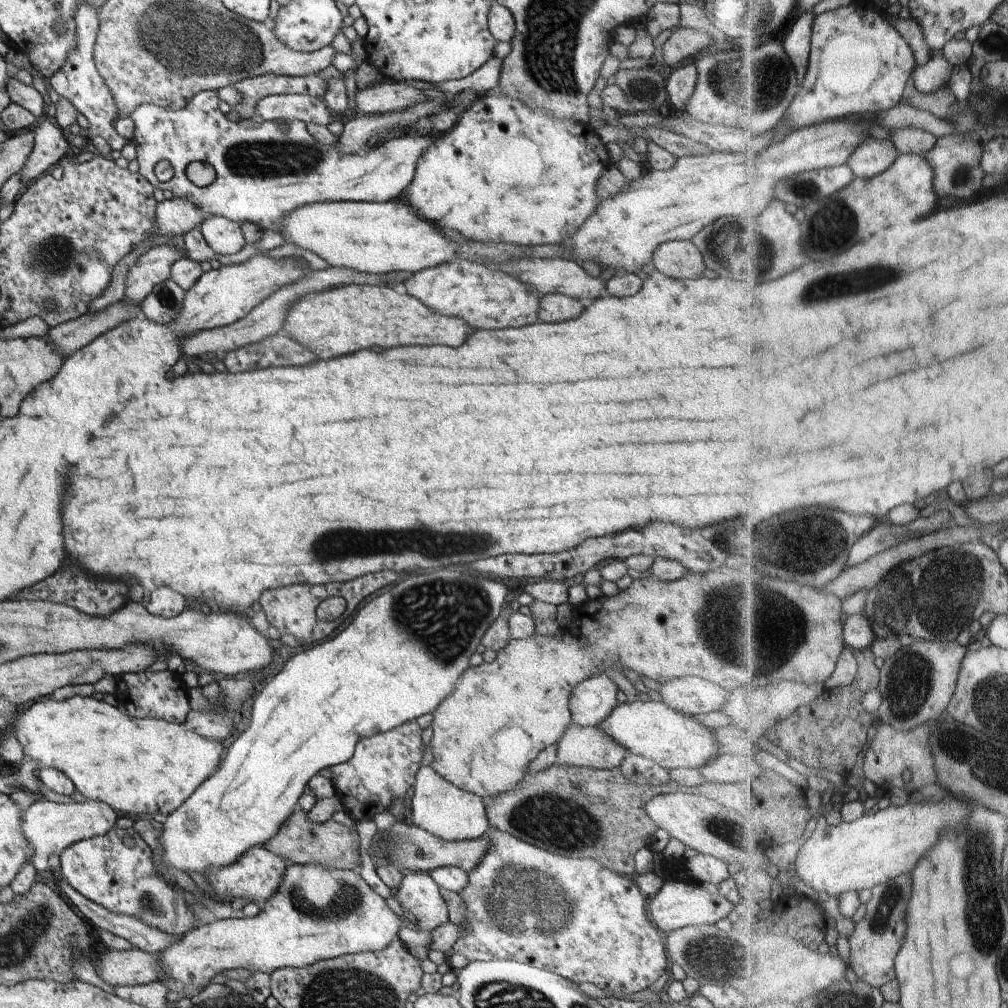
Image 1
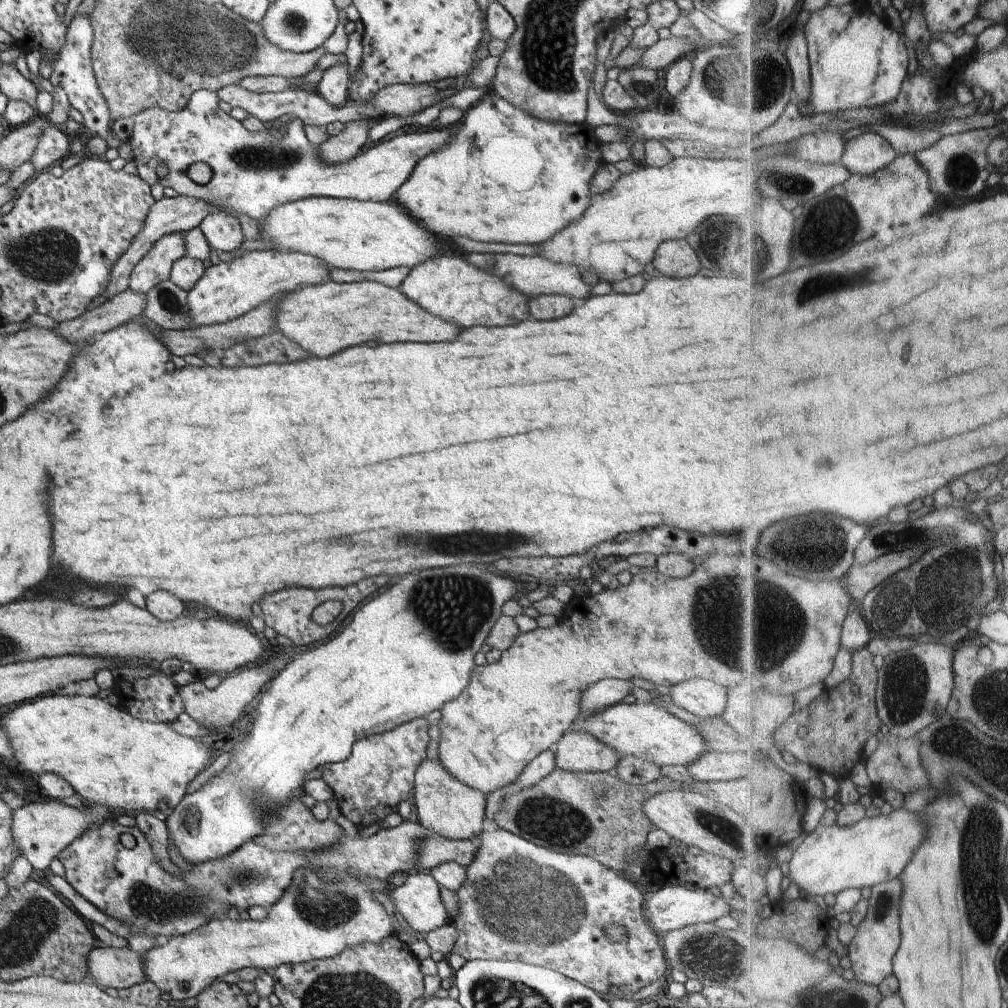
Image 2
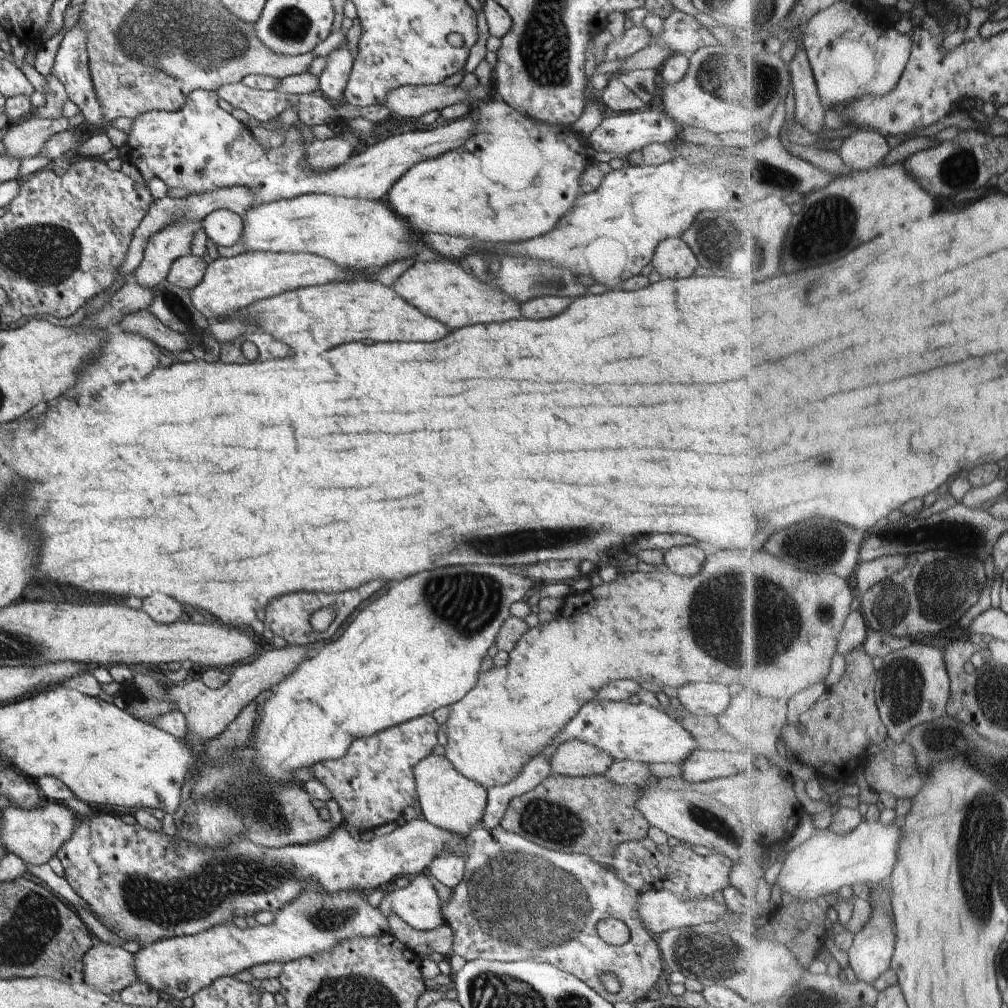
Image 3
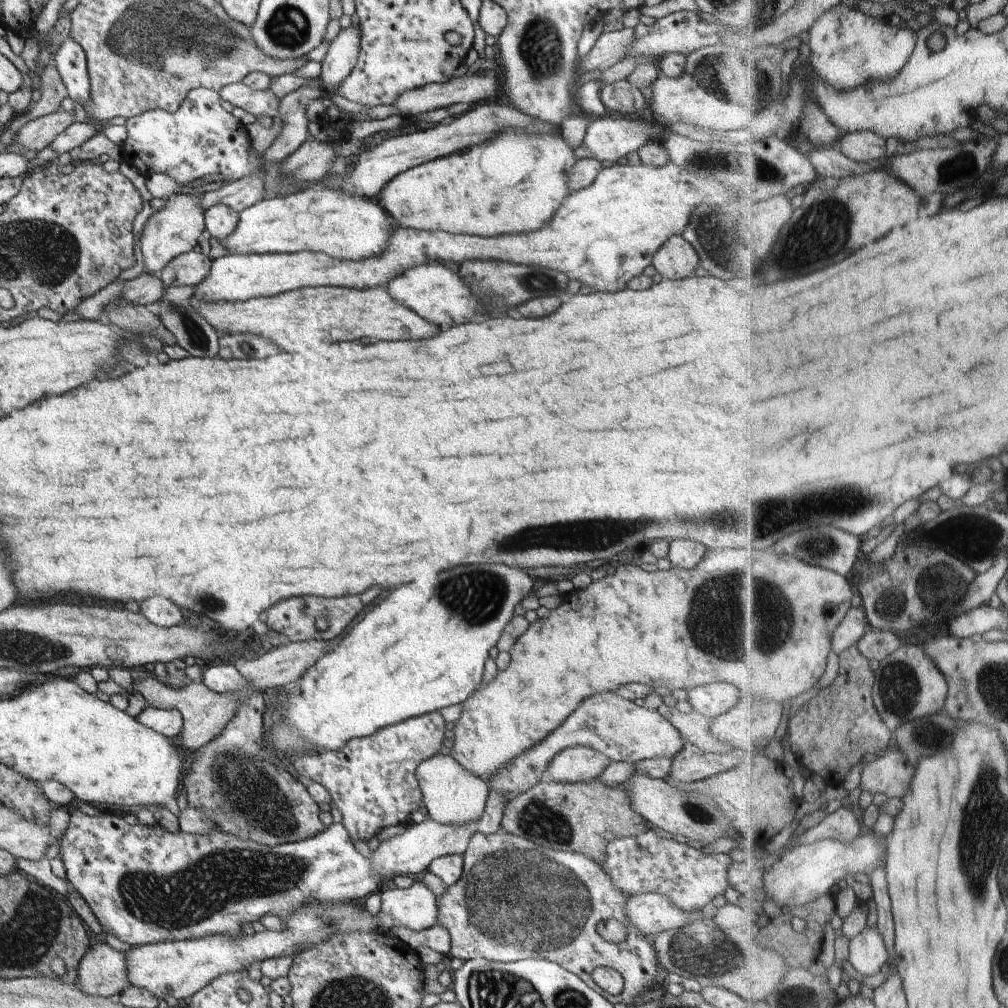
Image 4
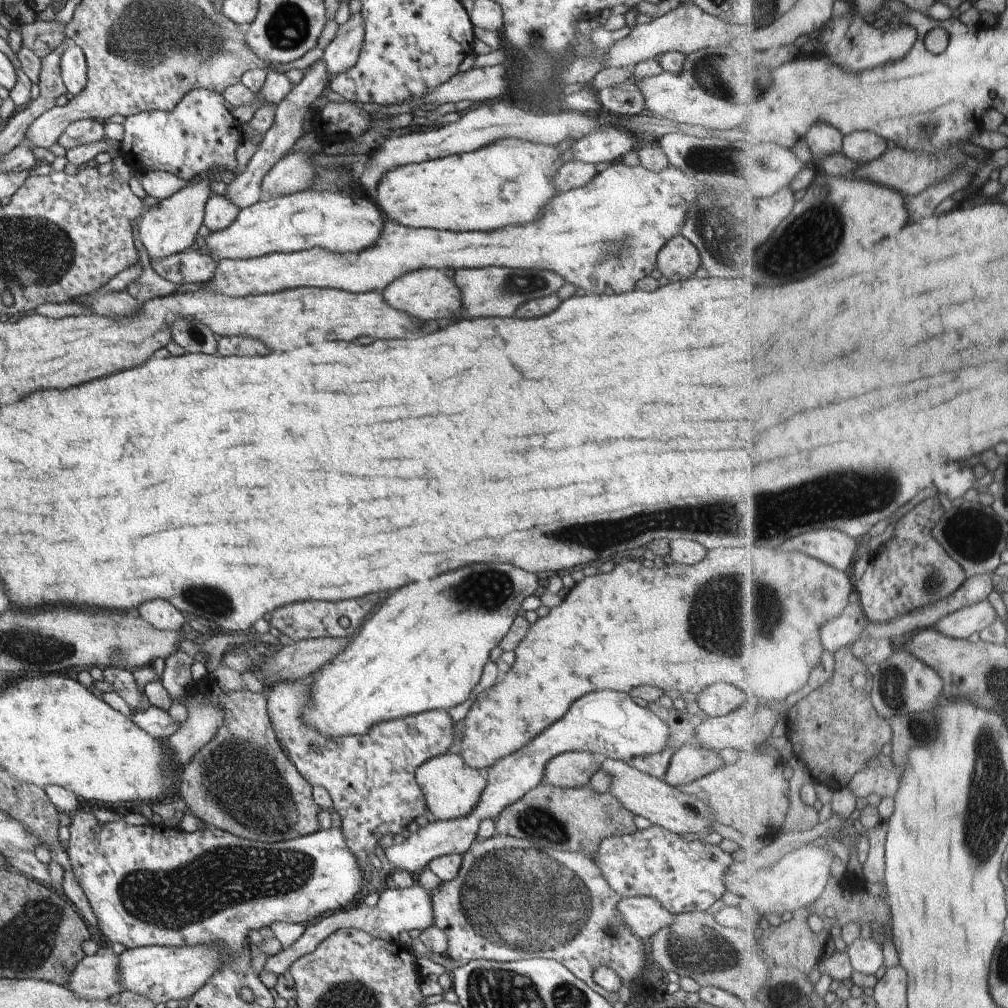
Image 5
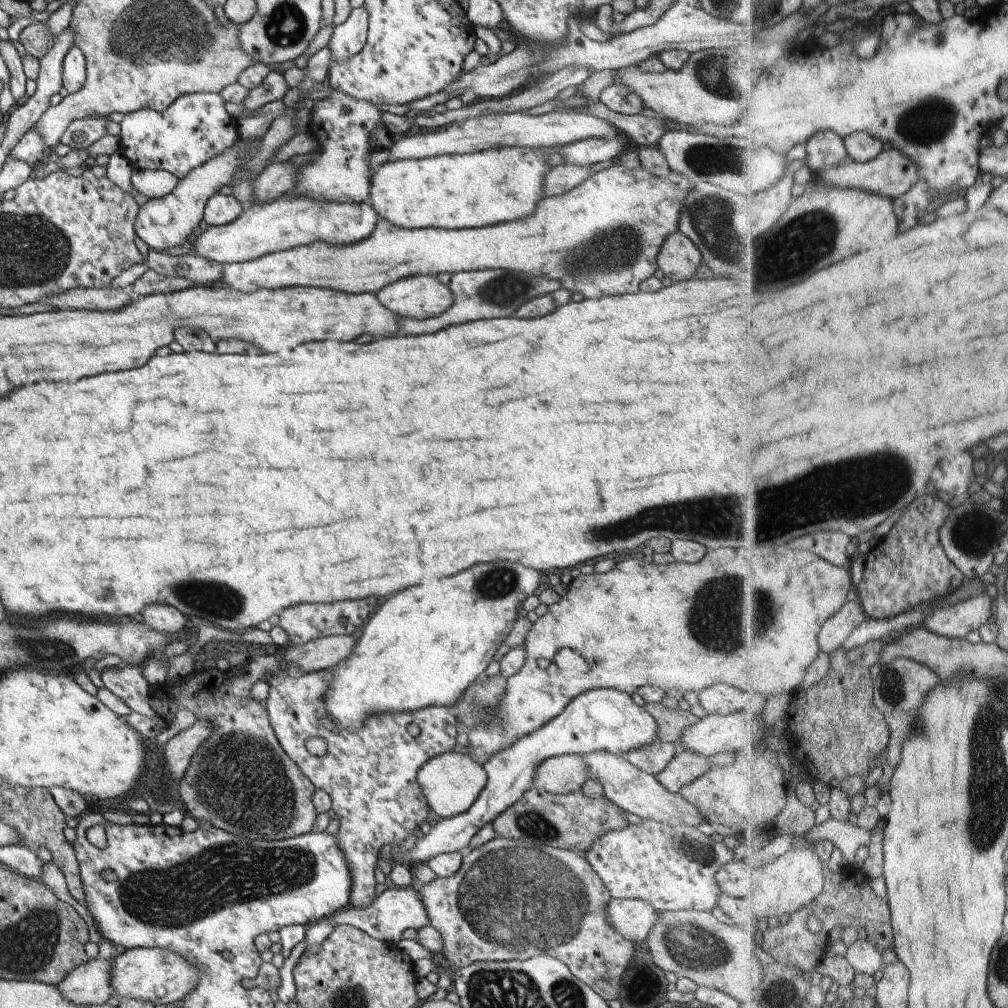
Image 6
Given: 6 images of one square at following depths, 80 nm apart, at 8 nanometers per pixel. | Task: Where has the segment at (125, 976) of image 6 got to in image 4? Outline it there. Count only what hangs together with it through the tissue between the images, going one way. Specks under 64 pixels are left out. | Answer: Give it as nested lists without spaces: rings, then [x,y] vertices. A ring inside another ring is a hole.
[[[359,902],[305,905],[284,922],[287,928],[282,932],[265,929],[255,933],[254,936],[212,935],[201,939],[166,941],[132,947],[130,951],[124,953],[128,982],[147,990],[158,1000],[164,996],[182,1000],[202,990],[214,980],[214,977],[222,973],[230,974],[247,969],[256,960],[262,962],[274,957],[298,954],[340,931],[378,930],[378,918],[368,913]]]

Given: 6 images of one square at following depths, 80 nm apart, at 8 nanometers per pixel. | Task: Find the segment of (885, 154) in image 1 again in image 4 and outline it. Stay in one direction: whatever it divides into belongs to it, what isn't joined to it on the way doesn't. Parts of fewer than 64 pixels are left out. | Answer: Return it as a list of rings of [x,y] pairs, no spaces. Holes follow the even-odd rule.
[[[874,131],[847,133],[841,140],[841,149],[857,161],[870,162],[885,156],[888,140]]]

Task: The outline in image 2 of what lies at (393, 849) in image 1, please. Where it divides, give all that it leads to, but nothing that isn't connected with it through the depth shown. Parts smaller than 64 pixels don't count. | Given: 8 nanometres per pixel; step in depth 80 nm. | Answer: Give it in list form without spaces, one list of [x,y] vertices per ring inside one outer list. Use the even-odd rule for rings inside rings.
[[[429,832],[419,845],[419,857],[417,858],[419,869],[417,871],[428,872],[433,866],[450,860],[466,868],[474,858],[478,845],[474,839],[447,839]]]

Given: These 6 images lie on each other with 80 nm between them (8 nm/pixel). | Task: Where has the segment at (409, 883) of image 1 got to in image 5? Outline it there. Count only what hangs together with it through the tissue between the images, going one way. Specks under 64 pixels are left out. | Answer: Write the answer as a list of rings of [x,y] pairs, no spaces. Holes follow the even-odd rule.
[[[410,885],[408,888],[388,888],[379,890],[379,900],[374,907],[369,907],[364,902],[355,903],[346,909],[333,911],[320,919],[306,923],[303,935],[287,949],[275,955],[270,955],[265,963],[265,968],[277,976],[288,970],[296,959],[311,953],[327,936],[339,928],[355,928],[368,932],[370,936],[385,941],[399,943],[400,932],[406,930],[426,930],[434,925],[431,896],[423,887]]]

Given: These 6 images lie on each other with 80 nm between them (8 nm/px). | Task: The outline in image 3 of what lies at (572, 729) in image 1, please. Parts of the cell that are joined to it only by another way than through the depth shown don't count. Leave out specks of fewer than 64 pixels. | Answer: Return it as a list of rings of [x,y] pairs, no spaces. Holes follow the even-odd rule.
[[[576,739],[562,743],[550,759],[552,774],[567,777],[604,775],[614,762],[607,752]]]

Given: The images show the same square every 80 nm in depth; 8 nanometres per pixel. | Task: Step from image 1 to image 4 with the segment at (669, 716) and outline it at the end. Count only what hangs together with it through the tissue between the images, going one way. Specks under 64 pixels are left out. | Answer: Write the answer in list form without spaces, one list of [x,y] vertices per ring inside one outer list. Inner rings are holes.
[[[614,691],[598,693],[585,698],[545,739],[504,765],[488,781],[489,790],[498,791],[508,801],[524,794],[545,778],[548,763],[568,747],[590,747],[606,755],[612,762],[634,764],[653,758],[673,758],[684,744],[678,730],[656,709],[637,706]]]

